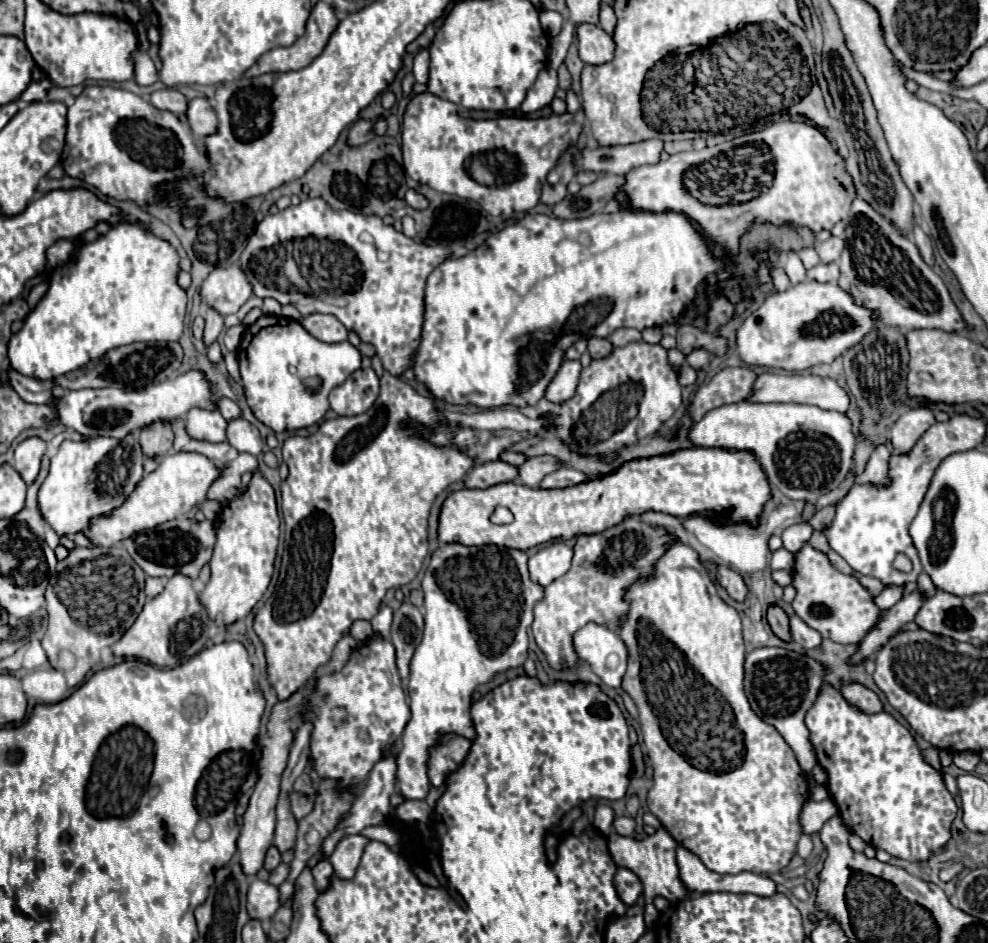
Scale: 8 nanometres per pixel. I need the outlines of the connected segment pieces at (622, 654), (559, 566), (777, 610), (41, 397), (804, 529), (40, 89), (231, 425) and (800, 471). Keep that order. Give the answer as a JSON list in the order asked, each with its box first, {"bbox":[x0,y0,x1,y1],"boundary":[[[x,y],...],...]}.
[{"bbox":[572,622,628,694],"boundary":[[[588,622],[572,636],[576,656],[584,660],[592,672],[618,694],[622,694],[622,678],[626,672],[628,650],[620,636],[602,624]]]},{"bbox":[528,542,572,586],"boundary":[[[554,542],[528,558],[528,570],[532,582],[548,586],[552,580],[568,572],[572,560],[572,548],[566,542]]]},{"bbox":[766,604,792,642],"boundary":[[[778,604],[768,606],[766,618],[768,618],[768,624],[770,624],[772,632],[774,632],[778,638],[782,638],[782,640],[786,640],[786,642],[792,640],[792,638],[790,638],[790,632],[788,632],[788,614],[786,614]]]},{"bbox":[8,370,54,406],"boundary":[[[10,370],[8,376],[10,376],[10,384],[20,394],[22,400],[32,402],[32,404],[48,404],[50,406],[54,380],[36,380],[30,376],[22,376],[16,370]]]},{"bbox":[782,522,812,552],"boundary":[[[800,522],[800,524],[794,524],[790,528],[784,530],[782,534],[782,540],[784,540],[784,548],[790,550],[790,552],[798,552],[806,540],[810,540],[812,536],[812,526],[808,522]]]},{"bbox":[20,76,52,102],"boundary":[[[44,76],[42,80],[38,80],[38,82],[32,82],[26,90],[24,90],[24,94],[20,96],[22,100],[26,100],[26,102],[34,102],[34,100],[46,100],[46,94],[48,94],[48,90],[52,88],[52,80],[48,78],[48,76]]]},{"bbox":[226,418,262,456],"boundary":[[[234,418],[228,420],[226,426],[226,438],[230,442],[232,448],[236,448],[238,452],[248,452],[258,456],[262,452],[262,438],[256,426],[252,426],[248,420],[244,418]]]},{"bbox":[688,400,854,502],"boundary":[[[748,400],[736,404],[718,406],[702,416],[700,422],[694,422],[688,430],[688,440],[704,448],[728,448],[728,450],[752,450],[760,460],[770,484],[780,488],[788,498],[816,502],[820,494],[826,494],[844,480],[852,464],[854,436],[850,430],[850,420],[840,412],[822,410],[816,406],[802,404],[754,404]]]}]

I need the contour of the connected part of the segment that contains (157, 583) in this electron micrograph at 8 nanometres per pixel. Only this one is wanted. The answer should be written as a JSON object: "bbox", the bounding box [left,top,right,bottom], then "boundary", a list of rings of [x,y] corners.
{"bbox":[146,576,164,598],"boundary":[[[152,576],[146,578],[146,596],[148,598],[160,594],[162,588],[164,588],[164,578],[152,578]]]}

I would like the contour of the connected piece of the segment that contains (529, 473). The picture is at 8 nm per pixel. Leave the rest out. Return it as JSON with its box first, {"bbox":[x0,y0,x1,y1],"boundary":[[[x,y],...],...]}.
{"bbox":[518,456,562,486],"boundary":[[[536,456],[536,458],[528,458],[526,464],[522,464],[520,476],[518,480],[526,486],[538,486],[542,482],[542,478],[554,470],[558,470],[562,464],[558,462],[556,456]]]}

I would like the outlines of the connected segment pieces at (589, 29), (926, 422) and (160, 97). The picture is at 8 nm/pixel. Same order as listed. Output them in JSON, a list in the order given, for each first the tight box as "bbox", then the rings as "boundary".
[{"bbox":[576,24,614,64],"boundary":[[[580,24],[576,30],[580,58],[586,64],[604,64],[614,56],[614,40],[596,24]]]},{"bbox":[890,410,936,452],"boundary":[[[908,410],[898,418],[898,422],[892,426],[890,438],[894,452],[908,452],[912,444],[936,422],[932,410]]]},{"bbox":[150,90,188,114],"boundary":[[[156,90],[156,92],[152,92],[150,102],[156,108],[160,108],[160,110],[168,110],[168,112],[174,112],[174,114],[182,114],[188,100],[178,90]]]}]

